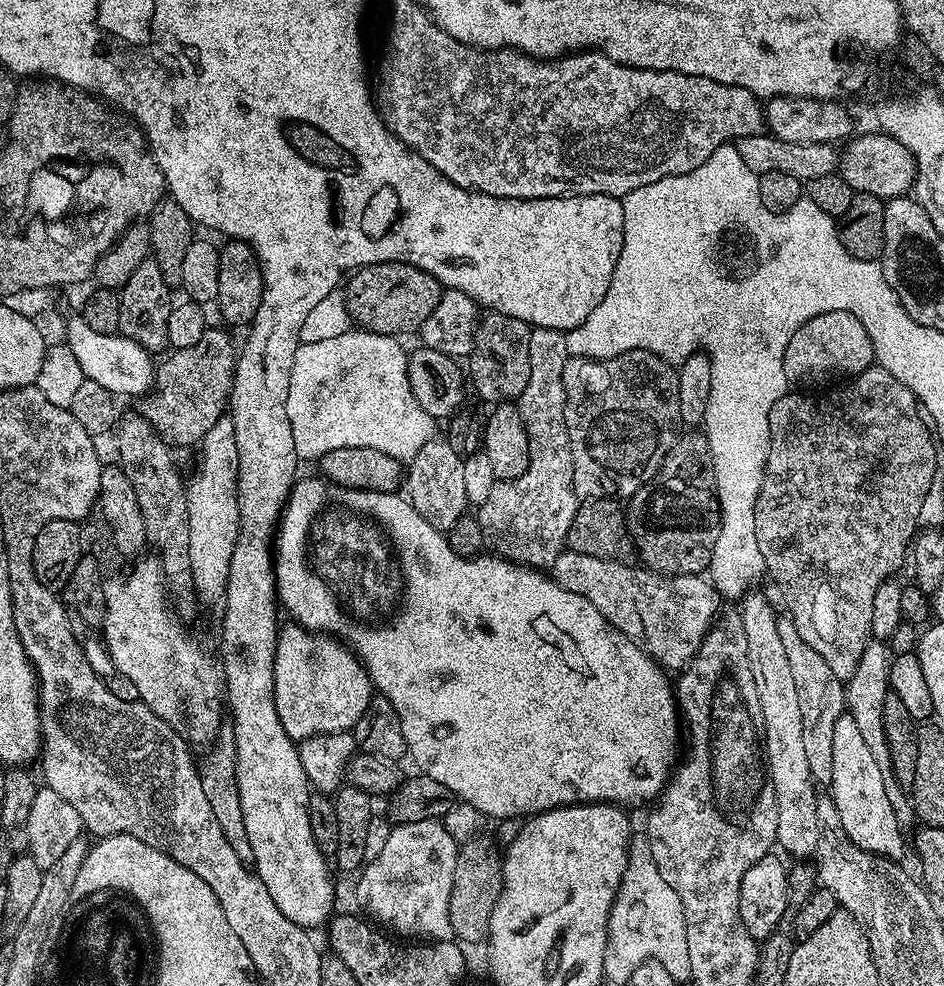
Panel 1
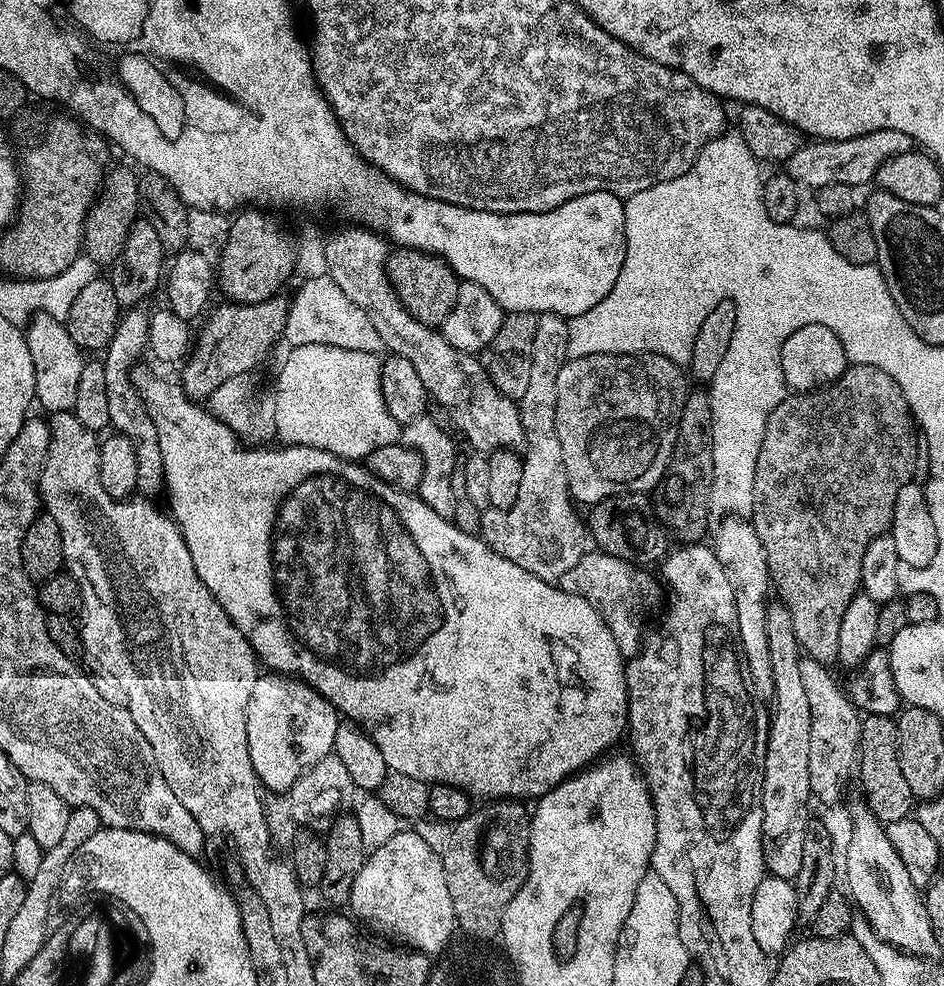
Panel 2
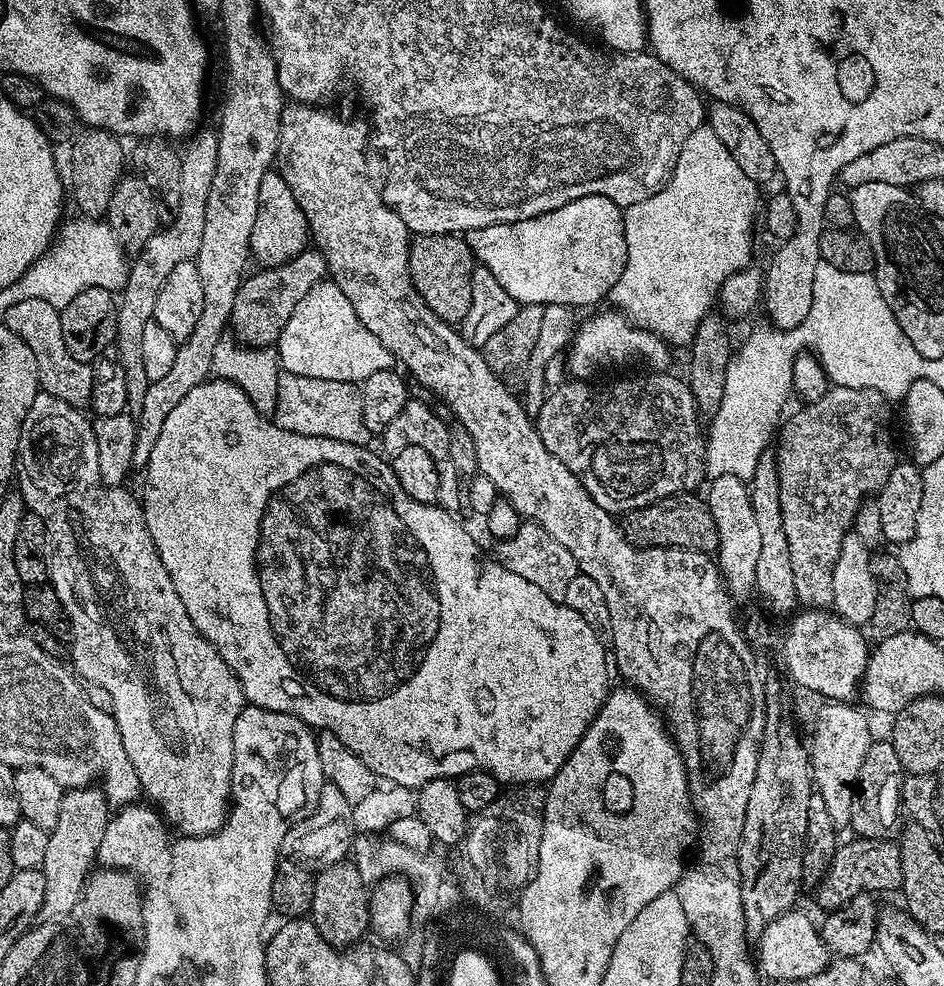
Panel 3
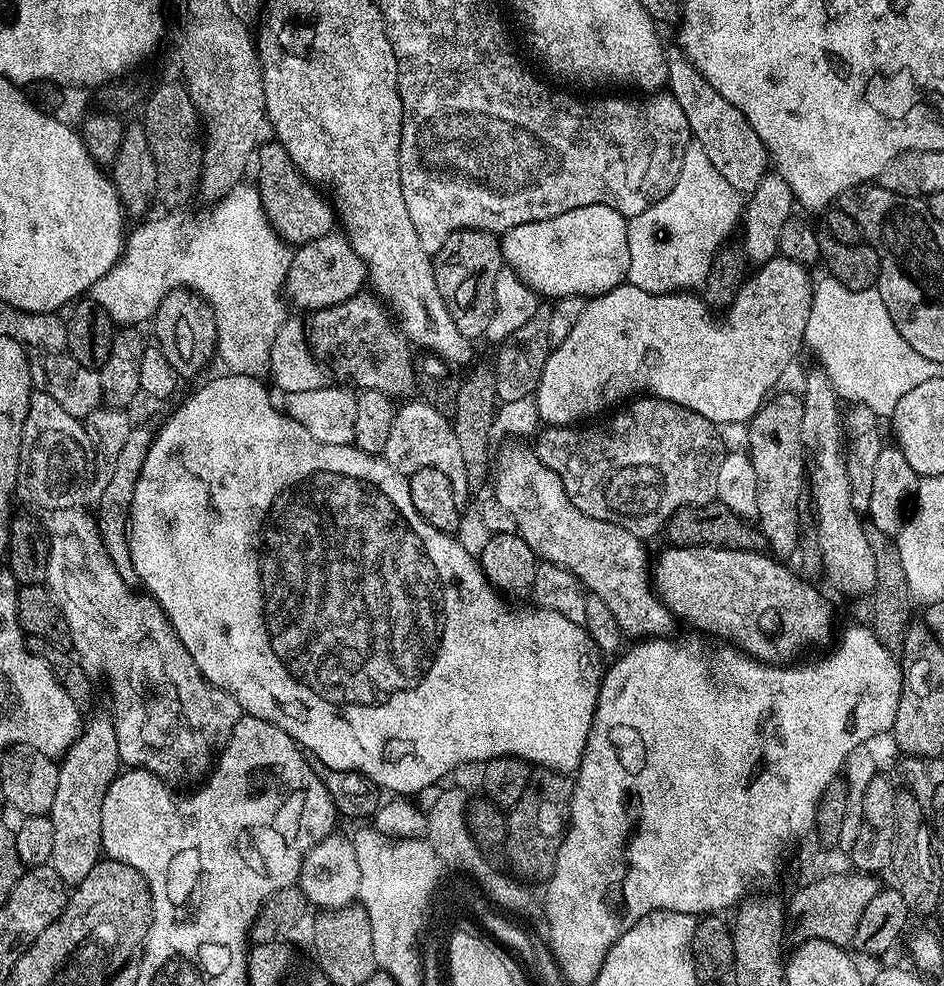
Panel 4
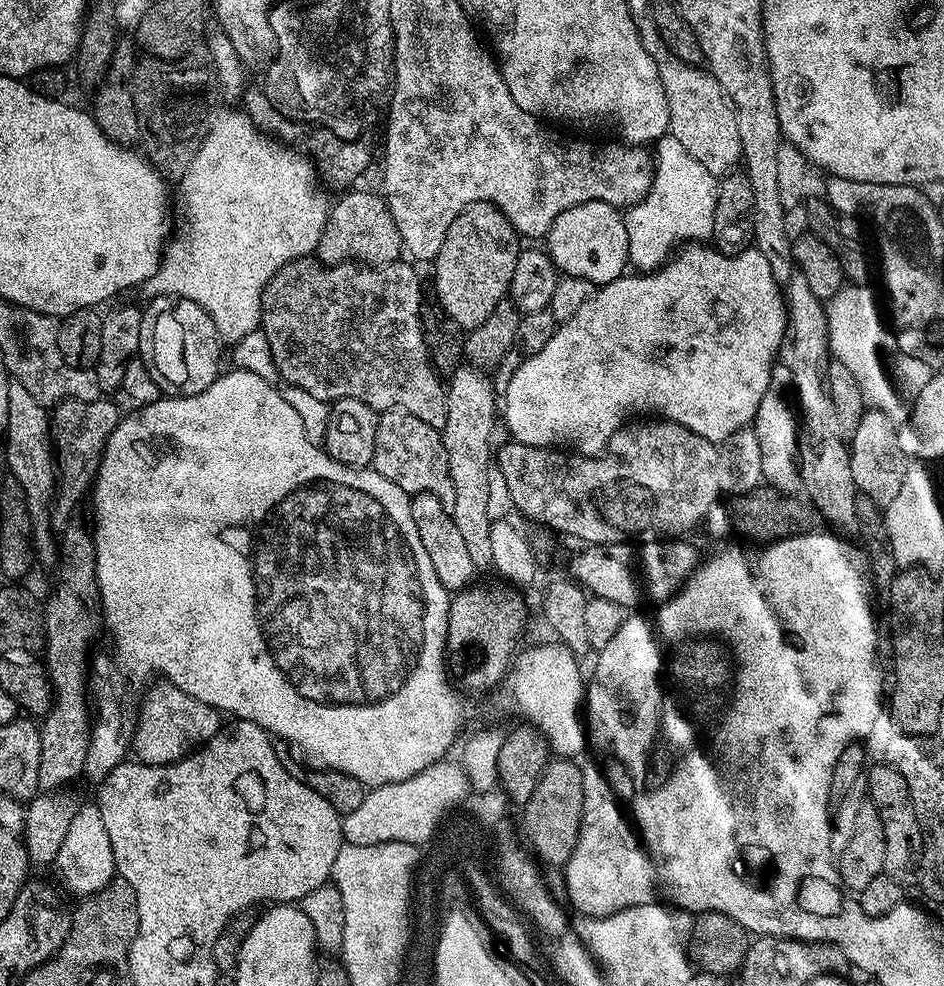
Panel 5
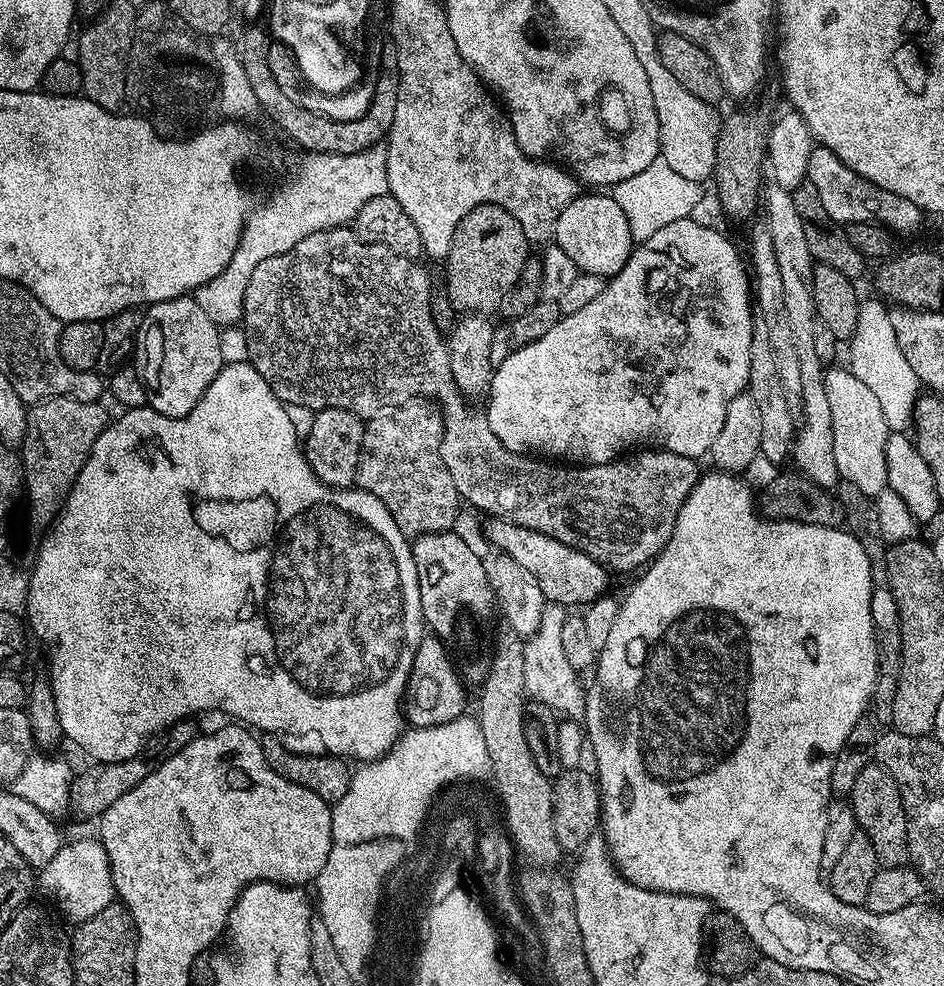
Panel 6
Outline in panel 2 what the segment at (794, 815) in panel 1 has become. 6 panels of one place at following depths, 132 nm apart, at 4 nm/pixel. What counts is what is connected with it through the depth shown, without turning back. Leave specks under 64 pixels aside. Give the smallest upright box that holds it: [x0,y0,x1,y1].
[714,514,774,702]

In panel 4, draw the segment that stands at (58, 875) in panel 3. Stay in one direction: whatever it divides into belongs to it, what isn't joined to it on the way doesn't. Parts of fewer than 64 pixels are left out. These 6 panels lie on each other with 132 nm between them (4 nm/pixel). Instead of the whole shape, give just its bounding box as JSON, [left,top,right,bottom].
[46,730,121,886]

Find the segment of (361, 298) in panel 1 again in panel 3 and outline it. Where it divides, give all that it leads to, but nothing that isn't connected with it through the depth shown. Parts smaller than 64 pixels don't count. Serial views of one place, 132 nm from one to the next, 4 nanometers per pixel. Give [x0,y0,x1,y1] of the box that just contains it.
[408,232,474,326]

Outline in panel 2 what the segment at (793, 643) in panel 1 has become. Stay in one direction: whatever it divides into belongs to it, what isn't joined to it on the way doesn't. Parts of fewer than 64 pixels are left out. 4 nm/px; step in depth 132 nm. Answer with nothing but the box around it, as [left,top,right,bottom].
[801,659,861,804]

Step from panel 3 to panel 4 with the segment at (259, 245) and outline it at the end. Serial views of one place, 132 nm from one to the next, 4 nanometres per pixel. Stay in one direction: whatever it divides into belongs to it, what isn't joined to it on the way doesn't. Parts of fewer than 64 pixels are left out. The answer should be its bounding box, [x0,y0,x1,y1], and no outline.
[254,142,334,246]

